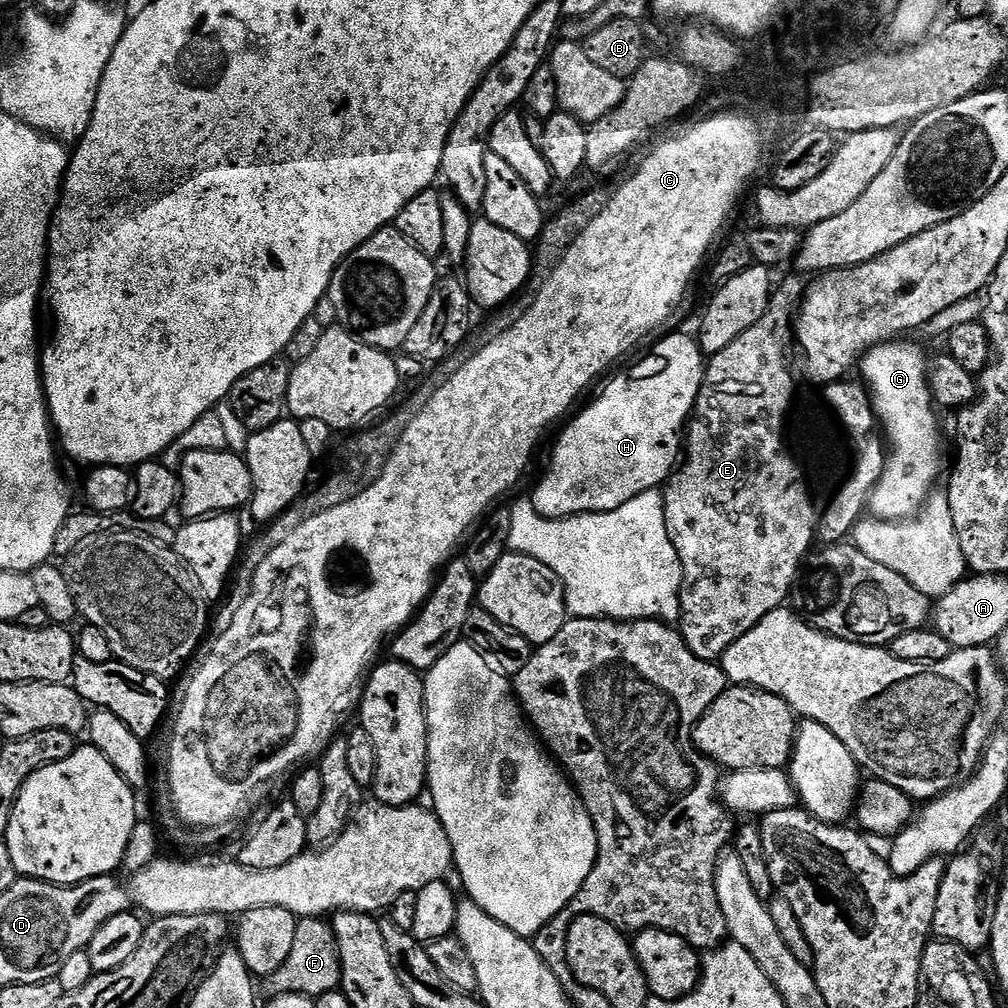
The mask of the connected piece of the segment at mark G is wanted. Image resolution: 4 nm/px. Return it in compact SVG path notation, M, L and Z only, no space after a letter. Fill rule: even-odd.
M889 342L872 348L864 353L858 365L871 397L871 407L890 449L884 473L870 500L870 512L872 510L875 519L889 522L909 519L933 491L932 483L940 476L938 412L932 402L932 393L928 391L926 356L924 360L918 349L900 343L904 342Z

